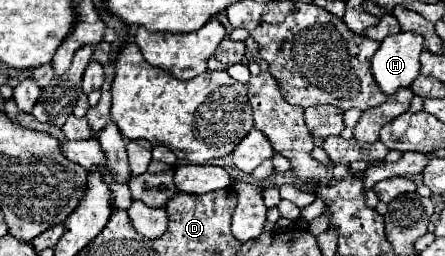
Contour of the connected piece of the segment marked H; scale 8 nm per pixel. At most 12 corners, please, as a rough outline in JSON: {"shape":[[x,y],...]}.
{"shape":[[397,32],[381,42],[371,72],[391,96],[419,76],[423,38]]}

